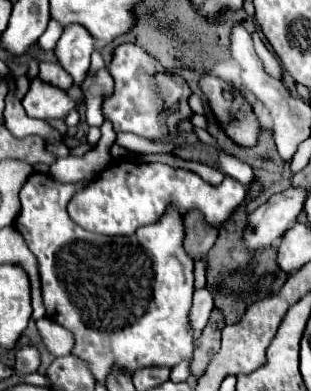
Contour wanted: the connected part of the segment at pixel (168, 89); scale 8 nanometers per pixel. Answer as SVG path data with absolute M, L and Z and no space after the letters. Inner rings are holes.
M123 43L115 49L109 73L115 79L115 93L103 103L103 117L113 123L115 131L131 131L145 139L159 139L167 133L175 133L179 119L189 119L191 109L187 105L189 87L179 75L167 75L163 67L149 57L141 47Z

